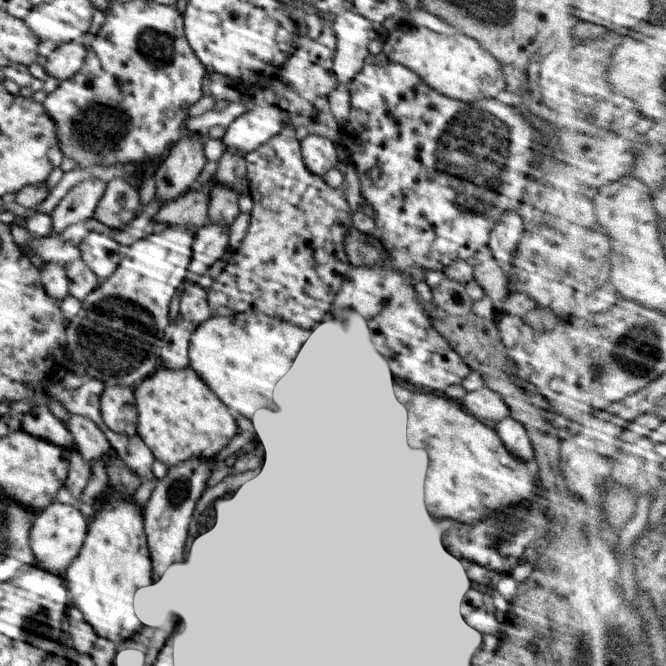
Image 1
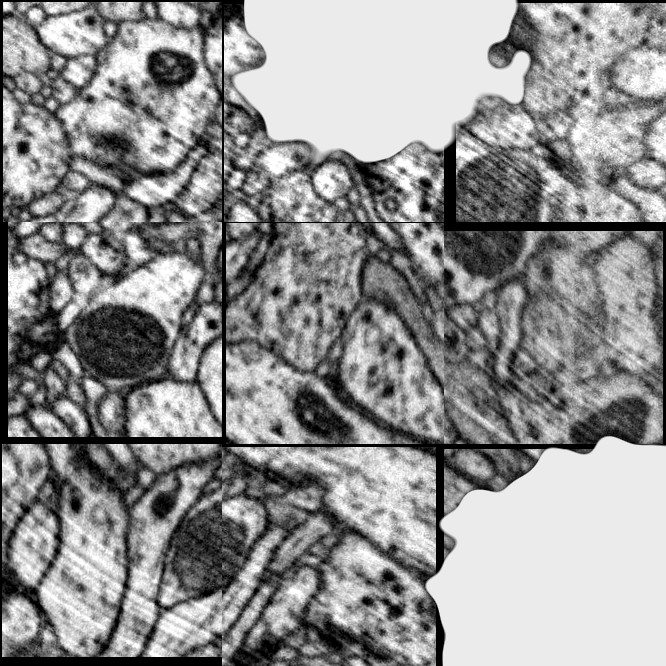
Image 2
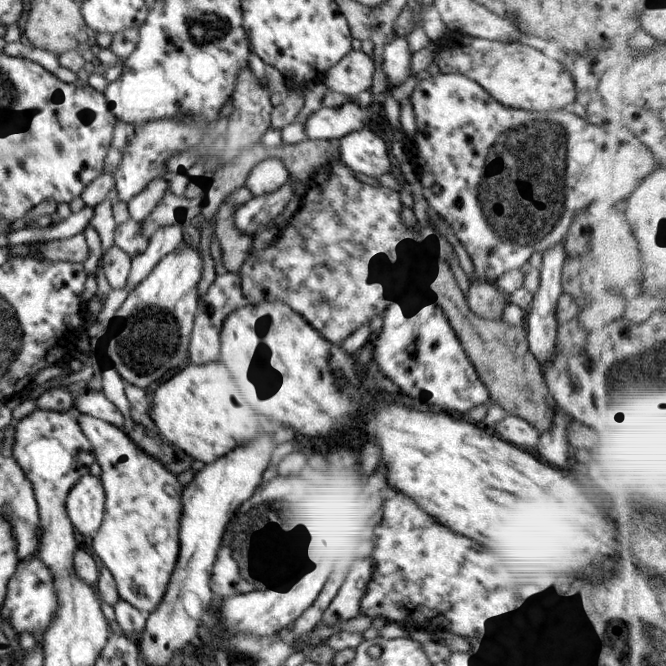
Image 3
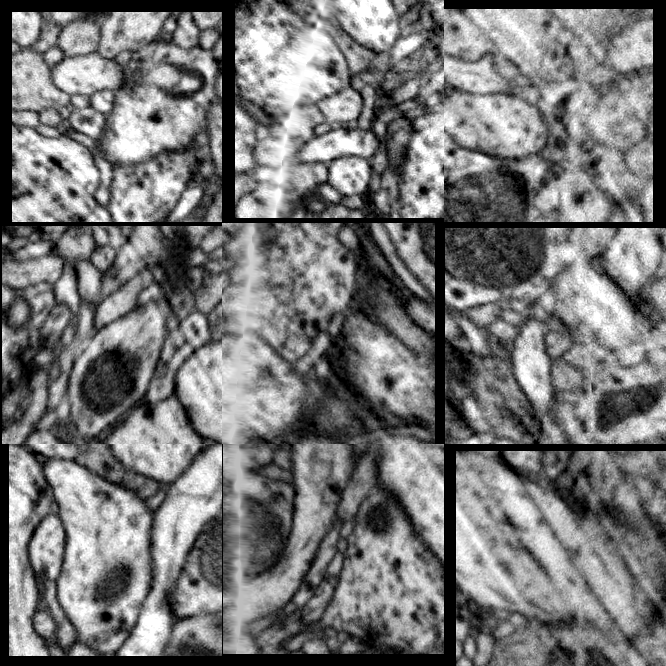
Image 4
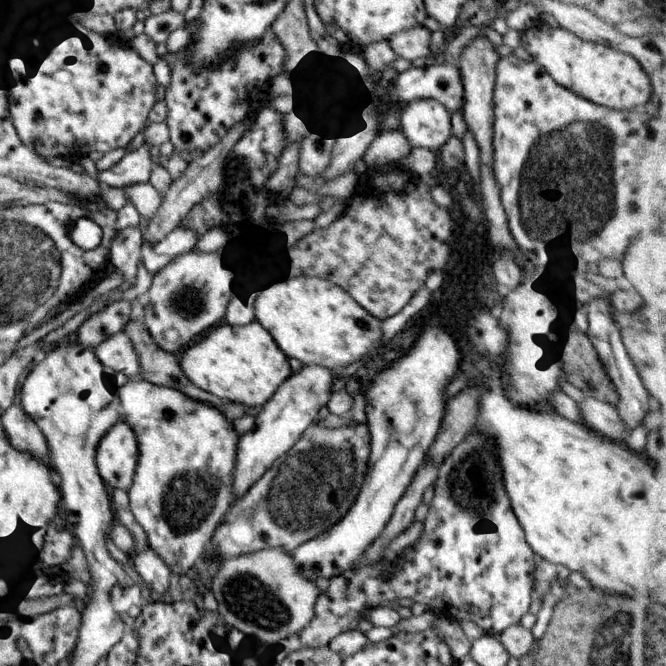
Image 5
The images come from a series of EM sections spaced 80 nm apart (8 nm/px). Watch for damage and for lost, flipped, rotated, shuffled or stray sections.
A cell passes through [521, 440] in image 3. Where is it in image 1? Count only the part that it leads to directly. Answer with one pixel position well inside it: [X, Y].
[485, 405]

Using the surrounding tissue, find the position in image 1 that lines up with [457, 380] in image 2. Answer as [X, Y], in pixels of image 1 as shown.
[465, 325]

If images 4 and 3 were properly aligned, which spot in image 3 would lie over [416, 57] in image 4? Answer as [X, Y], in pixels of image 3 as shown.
[418, 20]

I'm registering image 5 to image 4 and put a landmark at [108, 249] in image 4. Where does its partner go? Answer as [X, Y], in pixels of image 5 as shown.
[167, 180]

